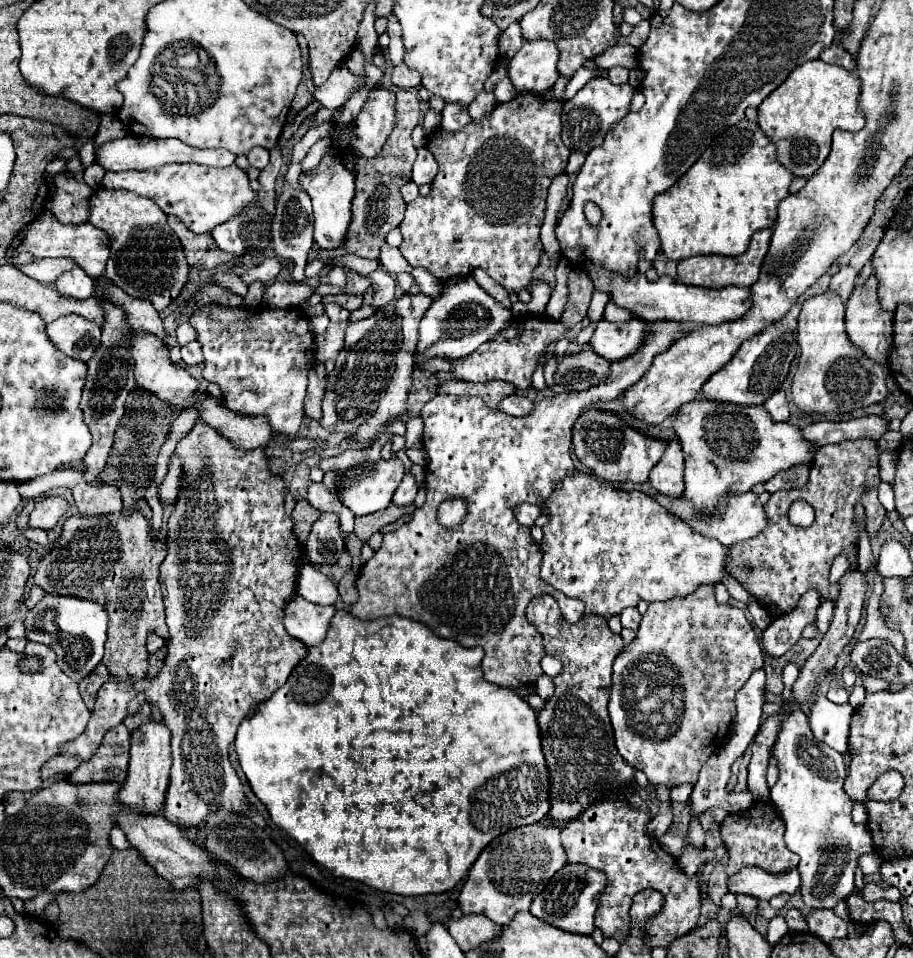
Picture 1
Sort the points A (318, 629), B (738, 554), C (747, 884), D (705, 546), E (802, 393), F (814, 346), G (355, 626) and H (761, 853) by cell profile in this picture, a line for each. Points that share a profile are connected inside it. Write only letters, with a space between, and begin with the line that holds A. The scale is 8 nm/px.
A
B
C
D
E F
G
H

